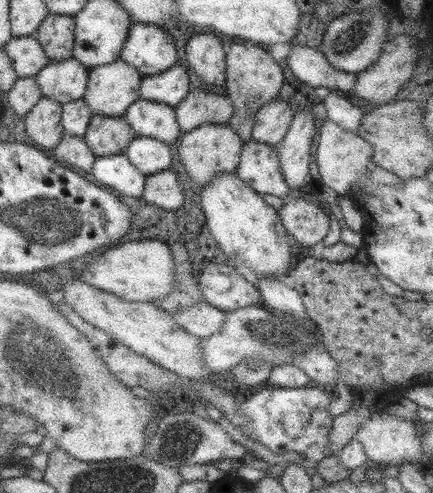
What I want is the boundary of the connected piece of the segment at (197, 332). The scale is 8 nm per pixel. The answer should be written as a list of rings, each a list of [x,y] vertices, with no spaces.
[[[198,302],[174,314],[176,325],[199,338],[210,337],[224,324],[227,313],[212,307],[208,302]]]

